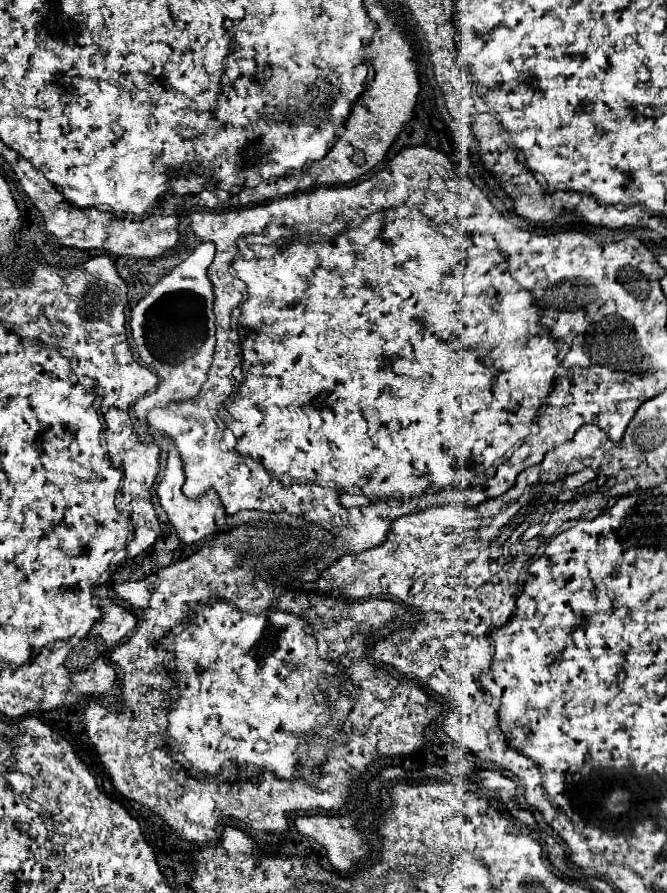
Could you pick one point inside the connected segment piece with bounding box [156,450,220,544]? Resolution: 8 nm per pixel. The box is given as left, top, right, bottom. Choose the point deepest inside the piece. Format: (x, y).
(194, 518)

